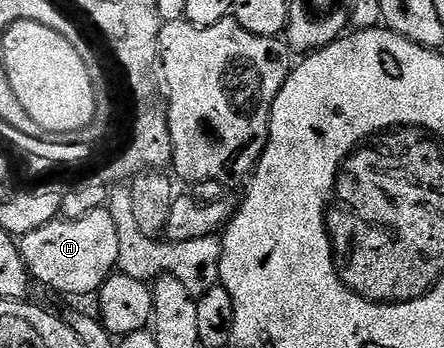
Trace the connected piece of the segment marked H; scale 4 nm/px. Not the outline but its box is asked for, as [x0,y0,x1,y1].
[18,206,118,296]

